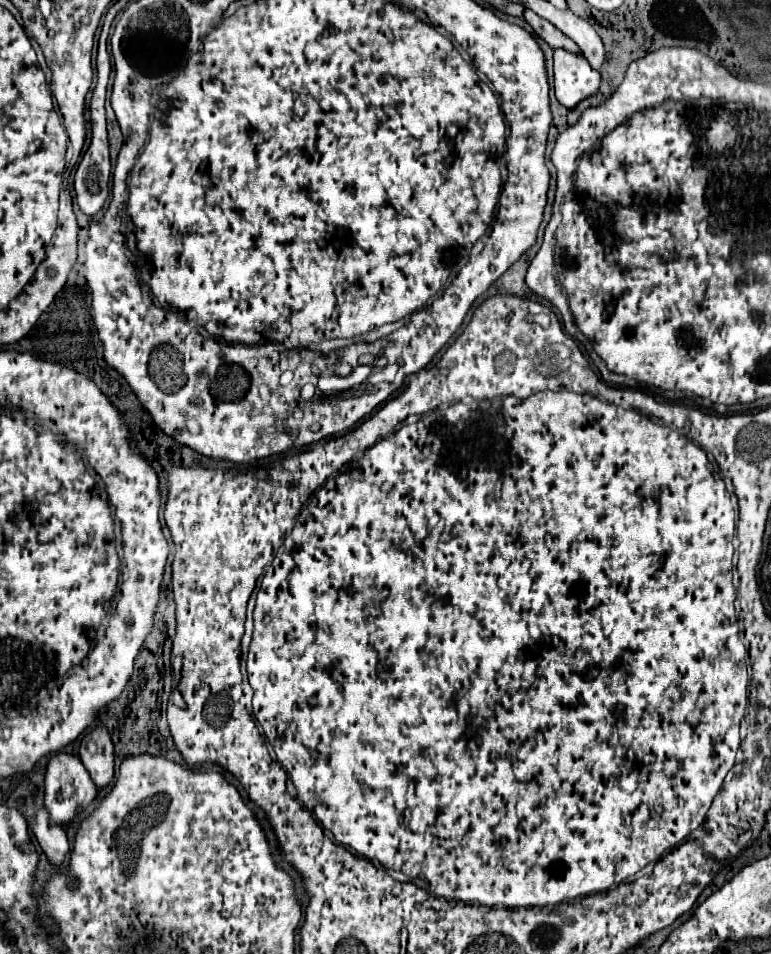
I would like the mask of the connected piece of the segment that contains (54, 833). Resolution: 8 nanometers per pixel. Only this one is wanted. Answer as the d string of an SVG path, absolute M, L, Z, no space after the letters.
M41 808L37 812L33 832L35 832L37 842L39 842L41 850L45 852L47 860L55 866L61 866L61 862L69 854L69 840L67 840L67 834L61 826L51 826L49 824L49 816L47 816L45 808Z

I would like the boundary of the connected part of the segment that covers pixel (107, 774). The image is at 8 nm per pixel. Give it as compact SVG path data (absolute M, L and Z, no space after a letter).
M103 726L91 730L81 740L79 758L85 764L85 768L89 770L97 788L105 788L113 780L115 750L113 750L113 742L109 738L109 732Z

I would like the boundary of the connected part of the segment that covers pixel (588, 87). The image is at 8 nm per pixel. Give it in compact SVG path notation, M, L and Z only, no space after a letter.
M563 48L555 50L555 96L565 108L573 108L597 92L599 84L599 72L583 60L583 54L563 52Z

